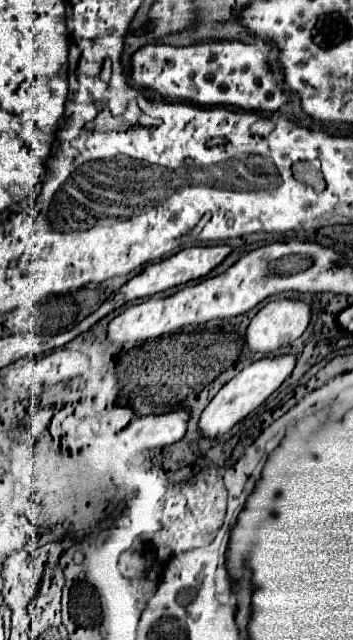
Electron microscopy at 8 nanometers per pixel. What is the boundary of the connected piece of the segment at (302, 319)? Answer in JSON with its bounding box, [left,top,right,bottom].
[246,300,310,354]

